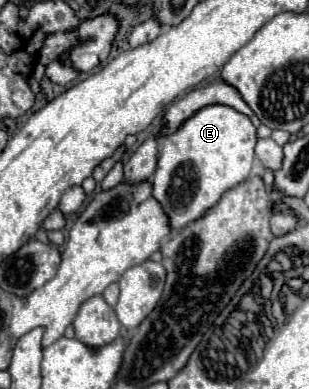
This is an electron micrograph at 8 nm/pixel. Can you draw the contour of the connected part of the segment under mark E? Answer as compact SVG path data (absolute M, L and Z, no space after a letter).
M227 105L203 107L193 117L189 117L173 135L159 139L159 159L157 159L157 169L151 177L151 185L153 185L153 197L161 203L165 215L169 217L171 231L179 231L187 227L191 219L199 219L199 215L203 215L207 207L219 203L223 191L229 191L231 187L243 183L243 179L249 177L255 143L257 143L257 131L249 121L249 117L237 113Z

